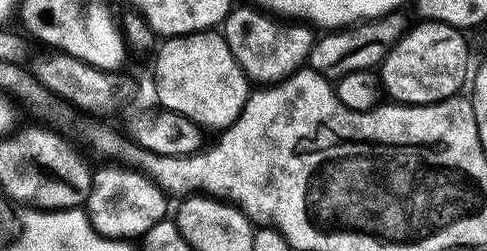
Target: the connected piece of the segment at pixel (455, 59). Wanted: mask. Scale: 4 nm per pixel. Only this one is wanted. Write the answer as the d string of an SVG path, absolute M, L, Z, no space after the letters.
M421 21L418 22L415 26L412 26L408 31L406 31L405 36L403 36L398 43L396 43L393 47L389 48L389 52L387 53L387 57L384 61L381 62L381 66L379 68L379 78L381 80L381 86L384 89L384 92L389 95L390 100L396 101L401 105L412 105L415 103L438 103L439 101L443 101L444 99L454 98L458 94L457 91L461 86L466 86L467 80L471 75L471 67L469 71L469 43L465 40L466 32L462 30L460 27L452 27L451 25L447 25L446 23L434 23L432 21Z

